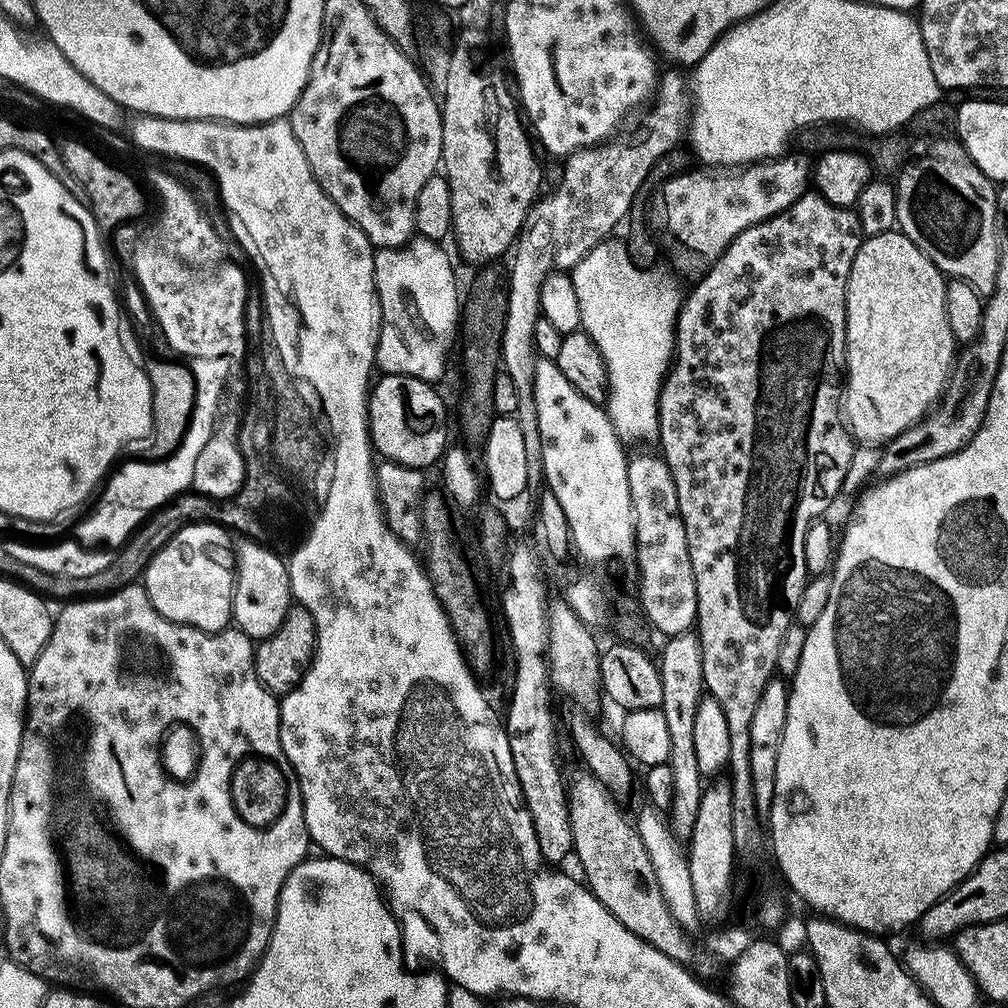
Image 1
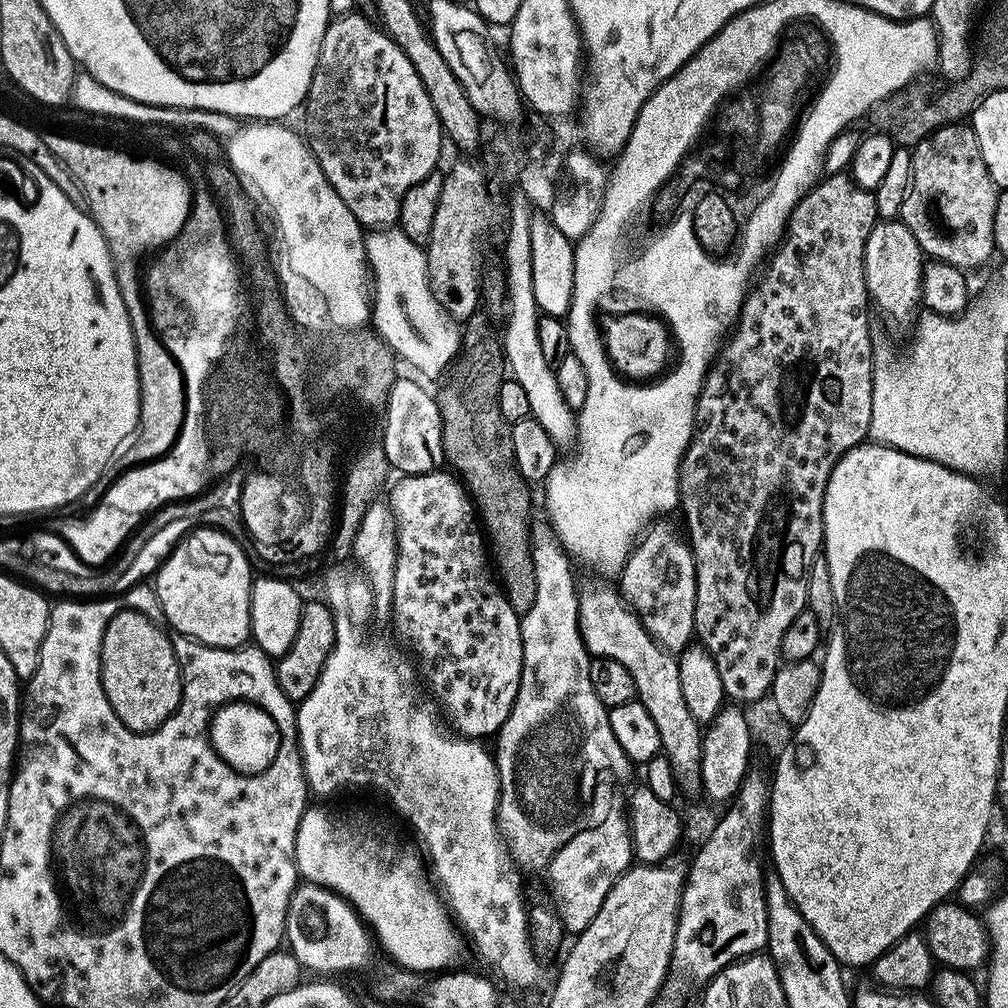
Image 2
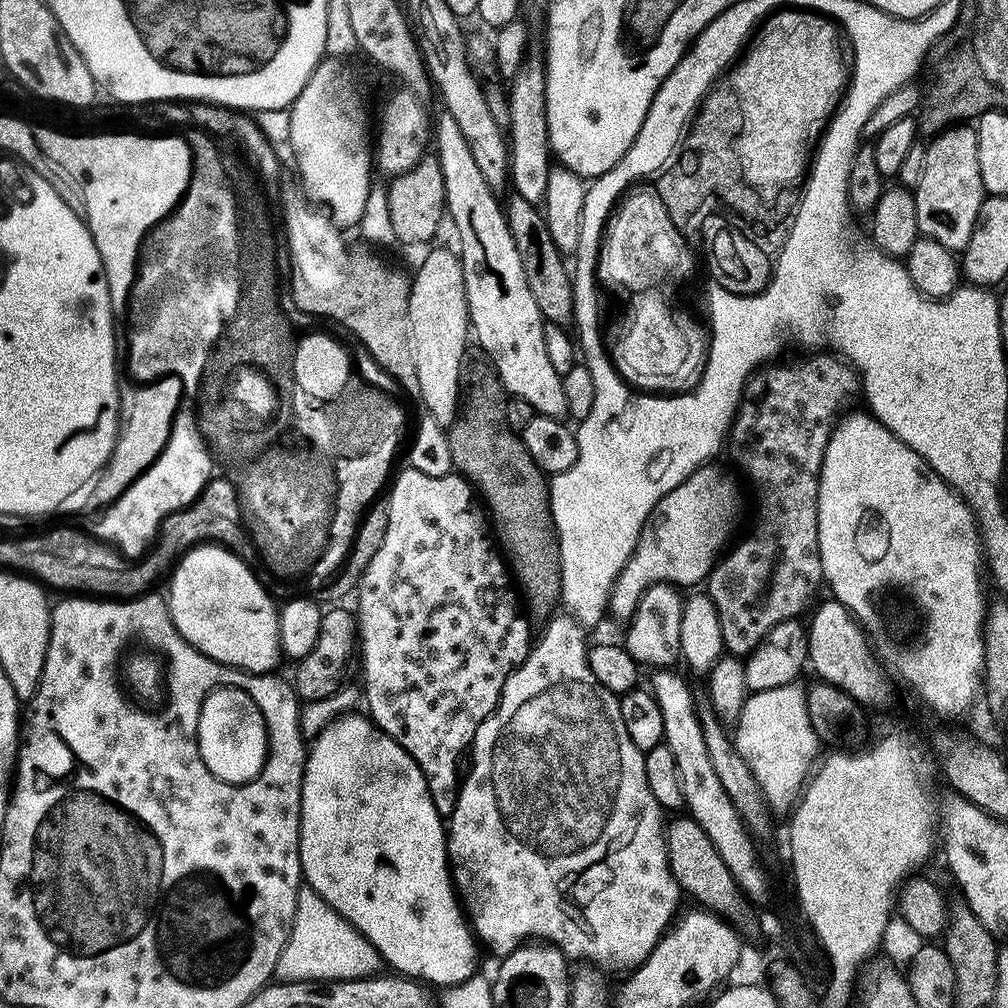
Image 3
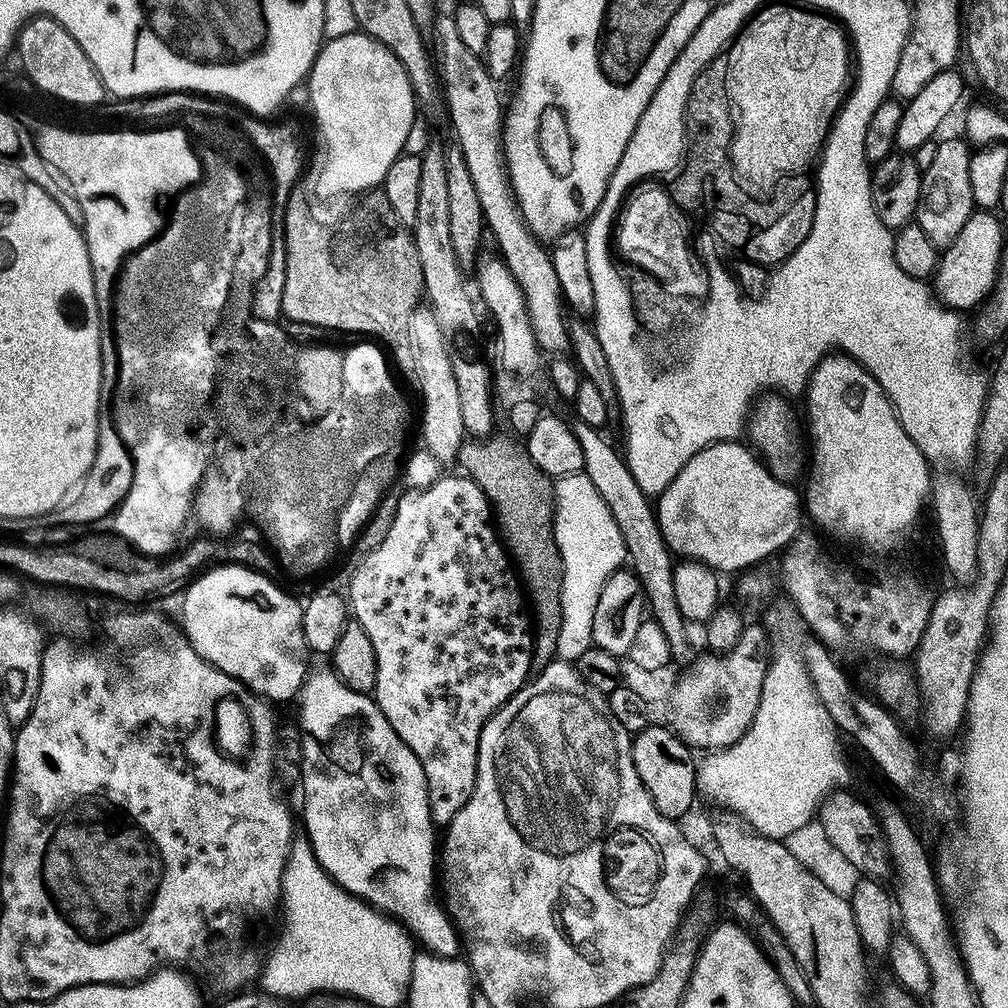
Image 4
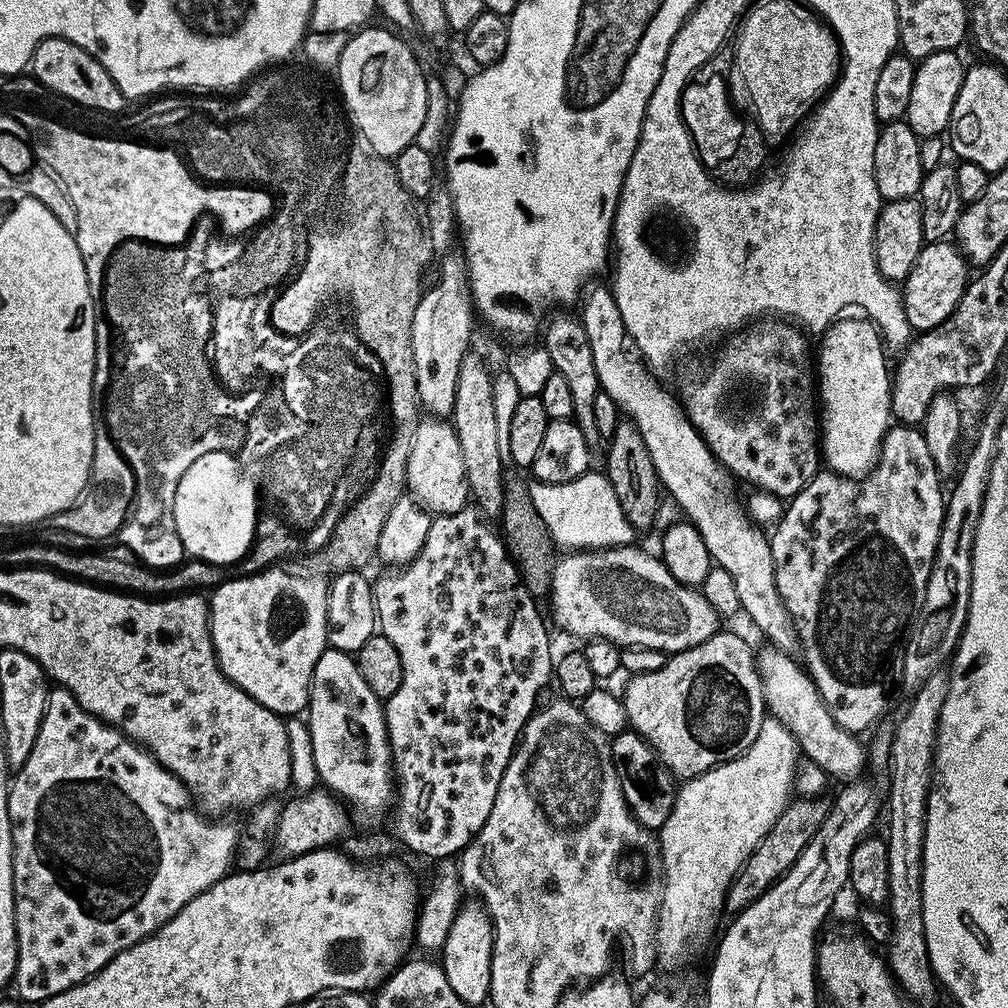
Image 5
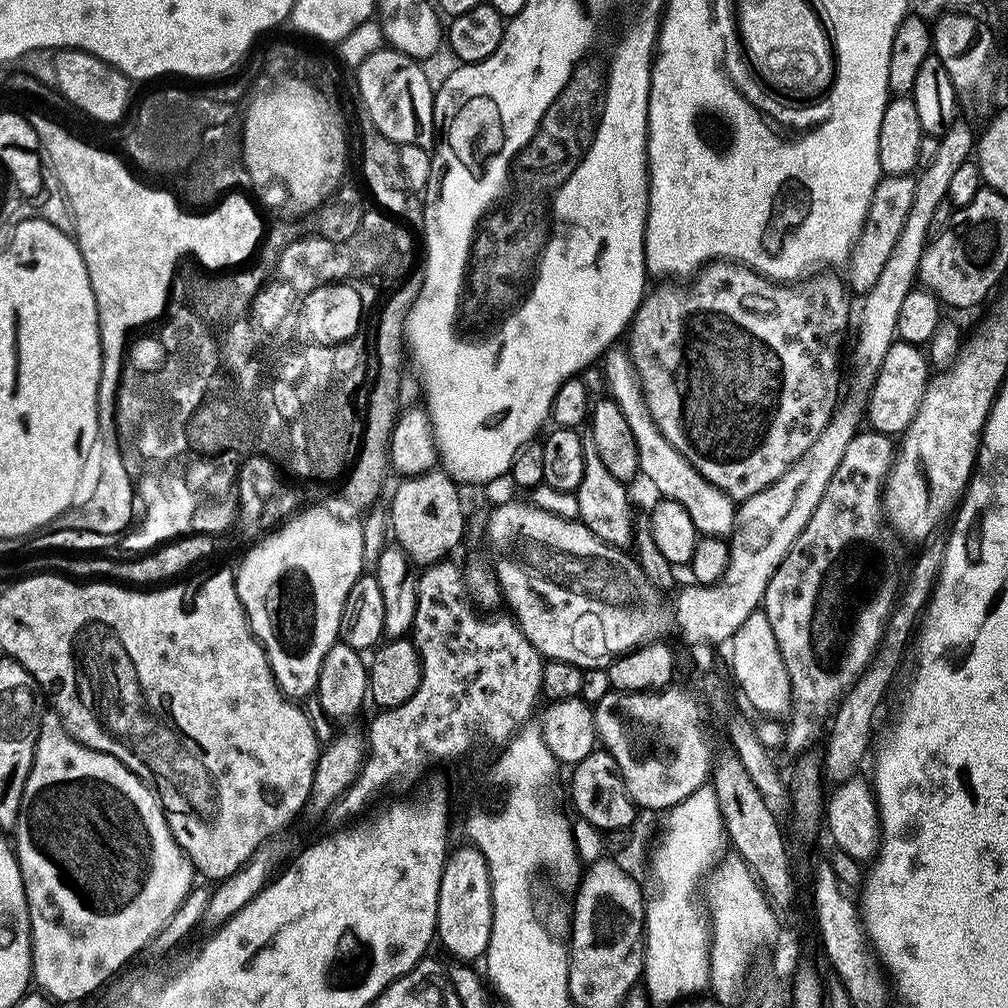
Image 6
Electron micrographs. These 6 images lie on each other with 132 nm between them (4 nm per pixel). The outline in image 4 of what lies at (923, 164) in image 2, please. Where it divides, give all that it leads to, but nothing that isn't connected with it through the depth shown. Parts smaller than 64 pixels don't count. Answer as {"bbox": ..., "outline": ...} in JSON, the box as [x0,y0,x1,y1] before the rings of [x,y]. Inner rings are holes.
{"bbox":[915,136,974,250],"outline":[[[957,136],[939,141],[938,154],[934,157],[934,162],[930,162],[930,166],[922,170],[920,177],[920,197],[915,223],[920,224],[922,230],[926,230],[926,238],[930,238],[930,242],[934,242],[938,250],[947,248],[954,242],[954,238],[958,238],[962,226],[966,226],[974,211],[970,194],[972,152],[967,139]]]}

